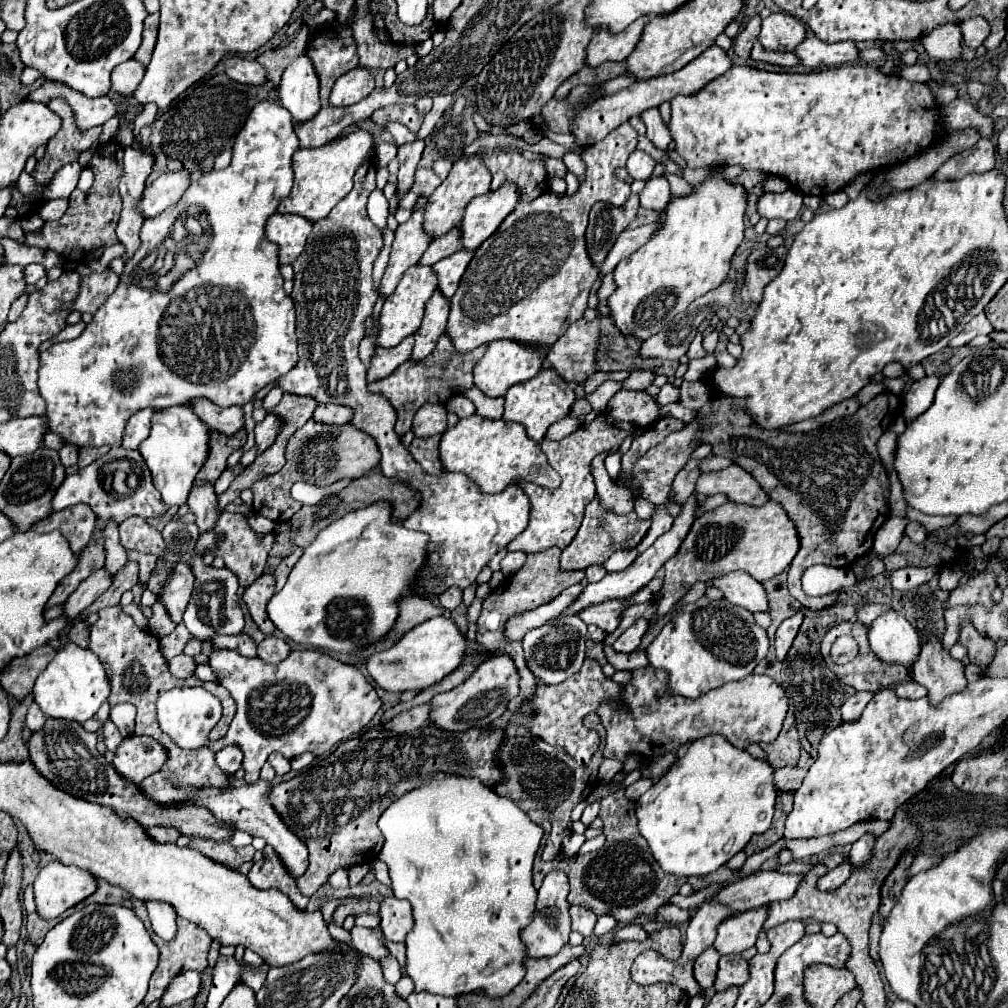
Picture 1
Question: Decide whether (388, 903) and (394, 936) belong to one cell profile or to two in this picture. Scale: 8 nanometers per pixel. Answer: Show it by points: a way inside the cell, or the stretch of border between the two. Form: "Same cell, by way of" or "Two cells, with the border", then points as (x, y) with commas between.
Same cell, by way of (387, 929), (393, 937)

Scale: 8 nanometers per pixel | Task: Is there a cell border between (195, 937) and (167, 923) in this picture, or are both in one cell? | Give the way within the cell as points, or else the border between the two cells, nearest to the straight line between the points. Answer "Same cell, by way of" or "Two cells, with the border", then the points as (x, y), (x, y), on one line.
Two cells, with the border (146, 901), (146, 907), (148, 910), (150, 923), (152, 923), (154, 931), (164, 941), (171, 941), (175, 939), (178, 930), (178, 917)

